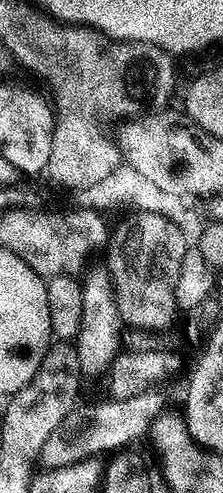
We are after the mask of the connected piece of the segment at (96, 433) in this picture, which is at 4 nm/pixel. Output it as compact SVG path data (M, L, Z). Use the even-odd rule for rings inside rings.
M163 389L138 392L138 396L130 396L130 400L103 400L96 408L80 414L73 412L46 440L40 453L39 465L44 470L53 470L63 466L73 466L79 462L95 459L96 454L111 455L123 451L131 442L136 442L156 422L156 417L164 410Z

